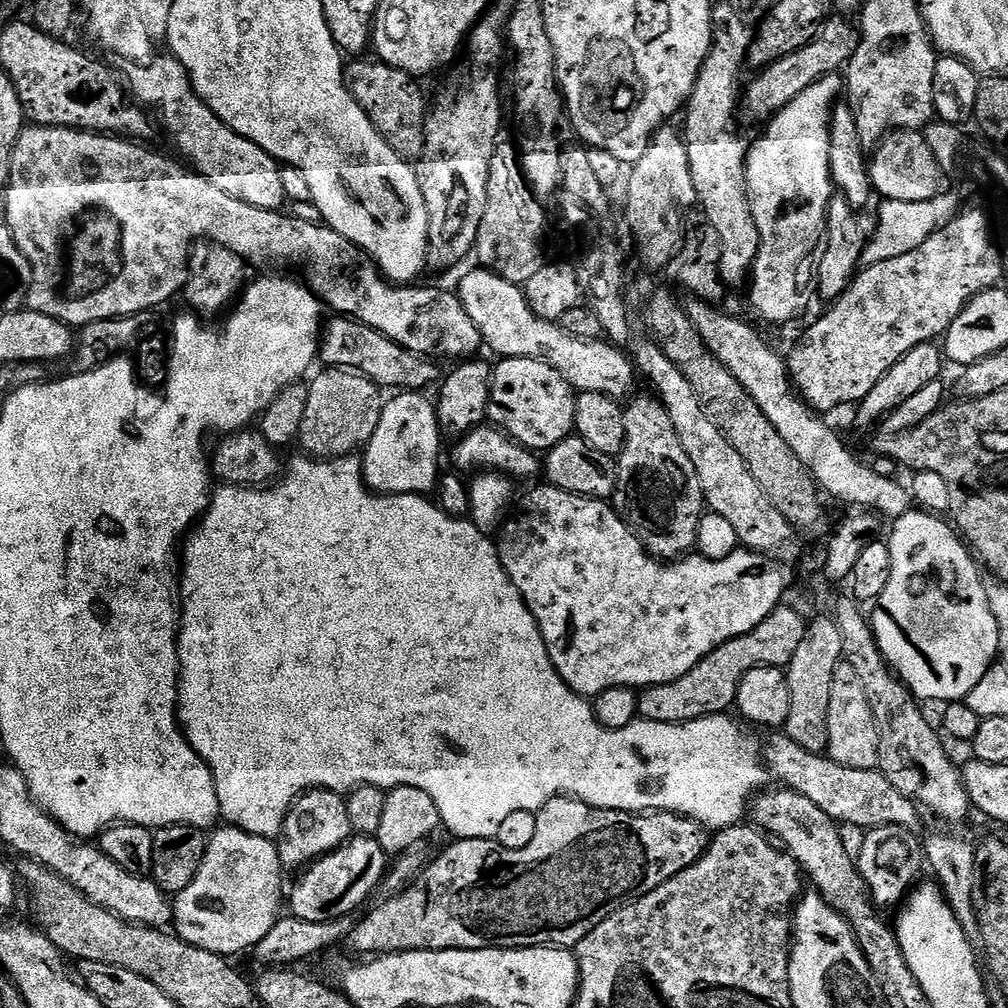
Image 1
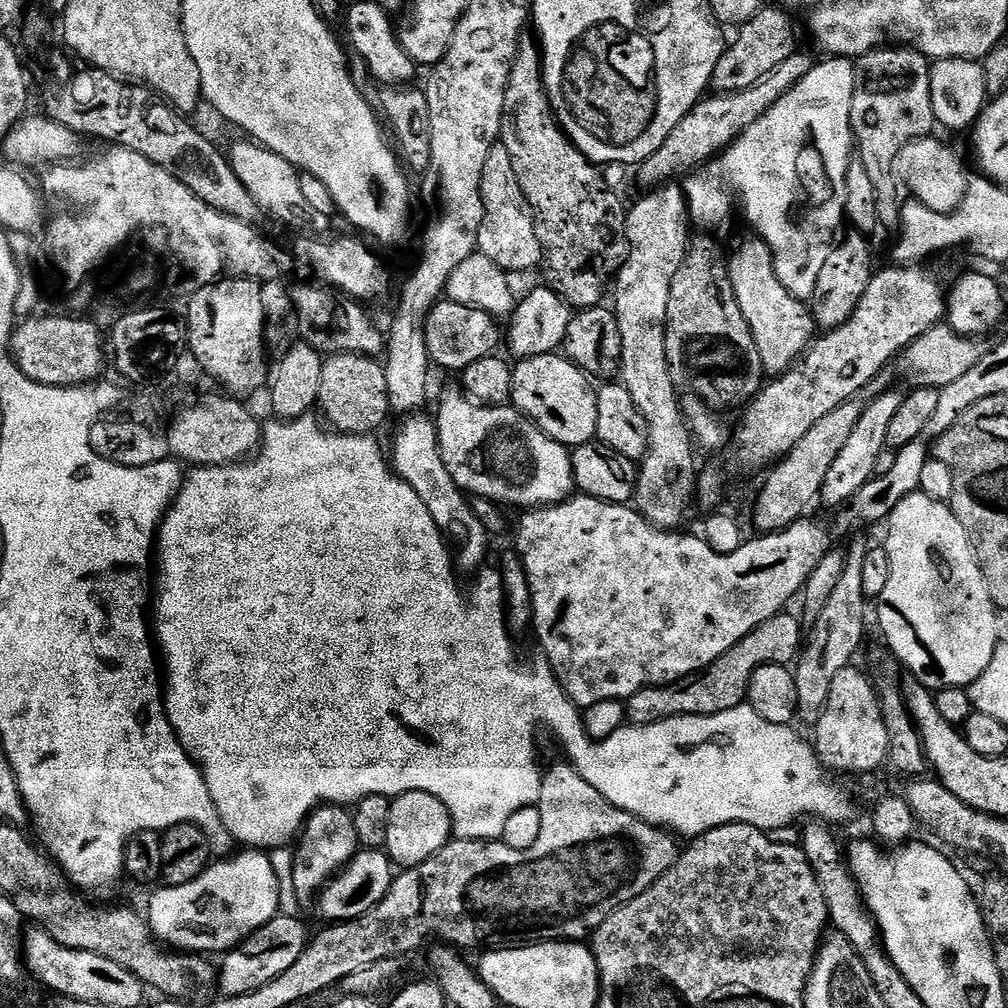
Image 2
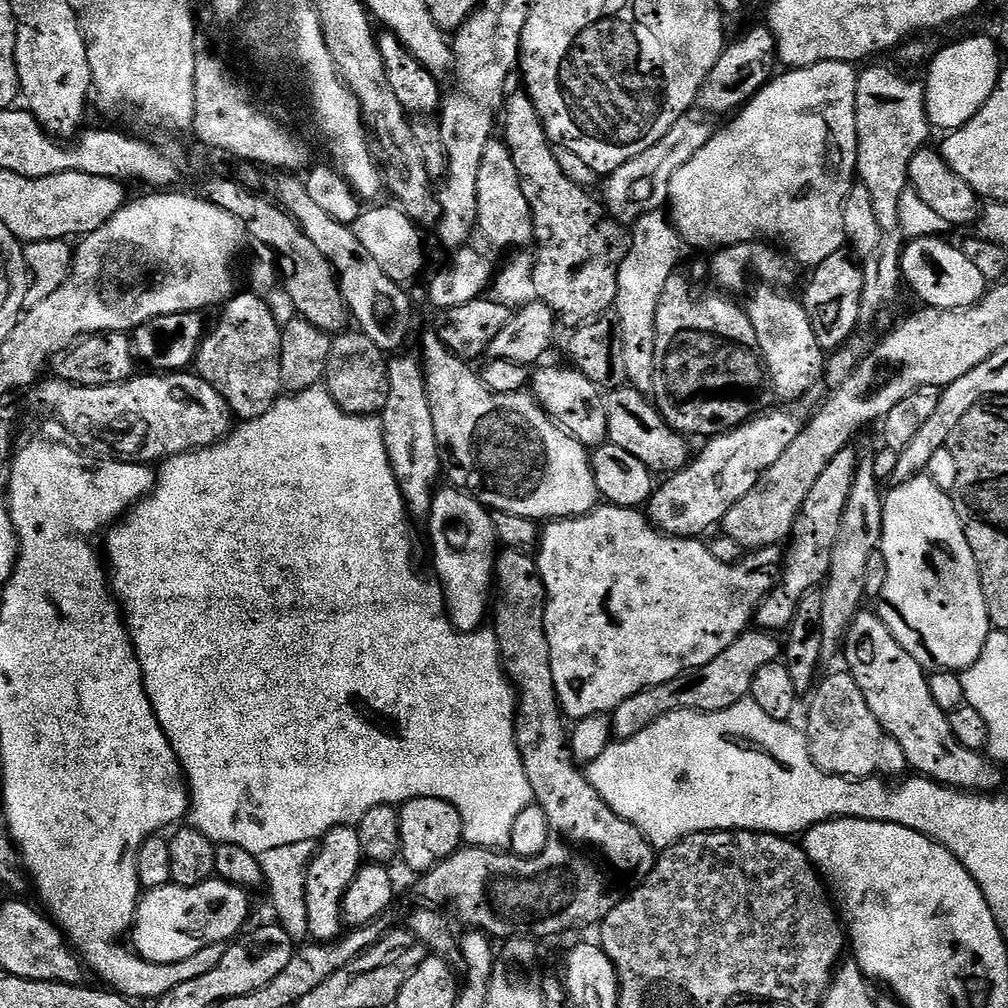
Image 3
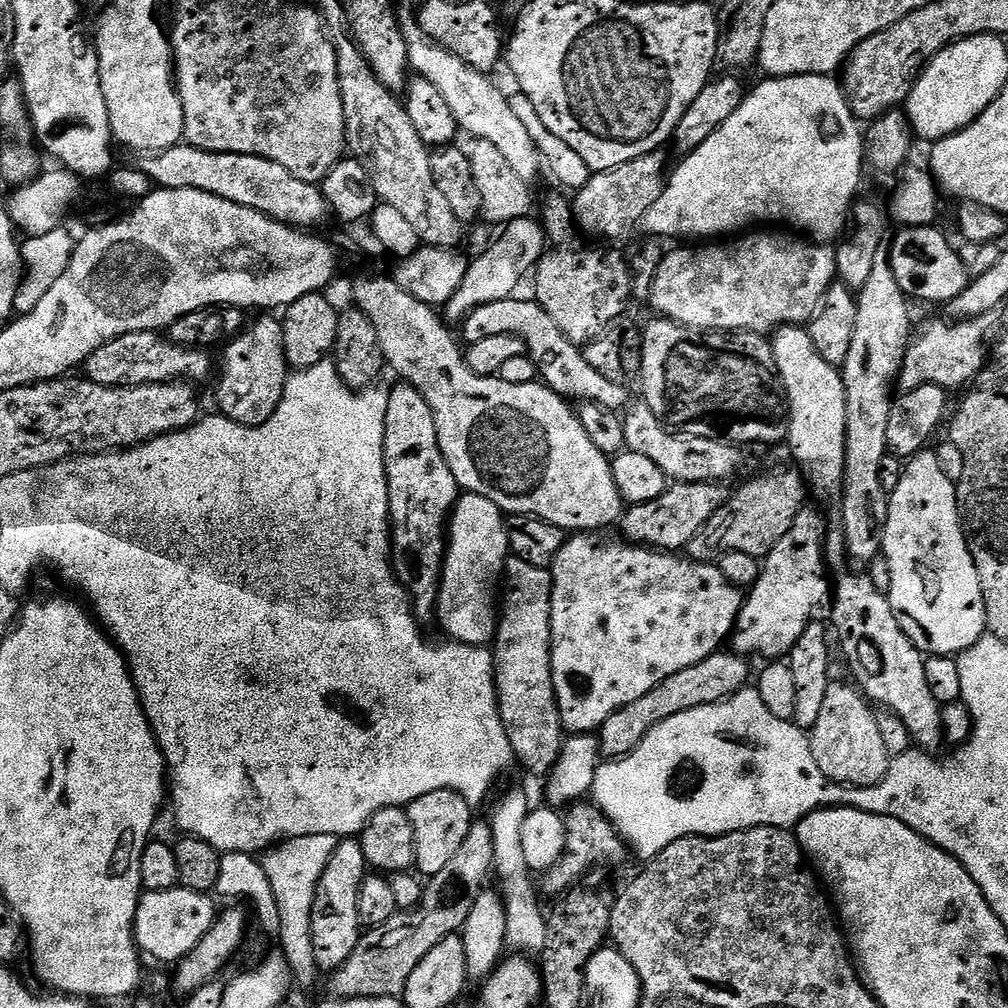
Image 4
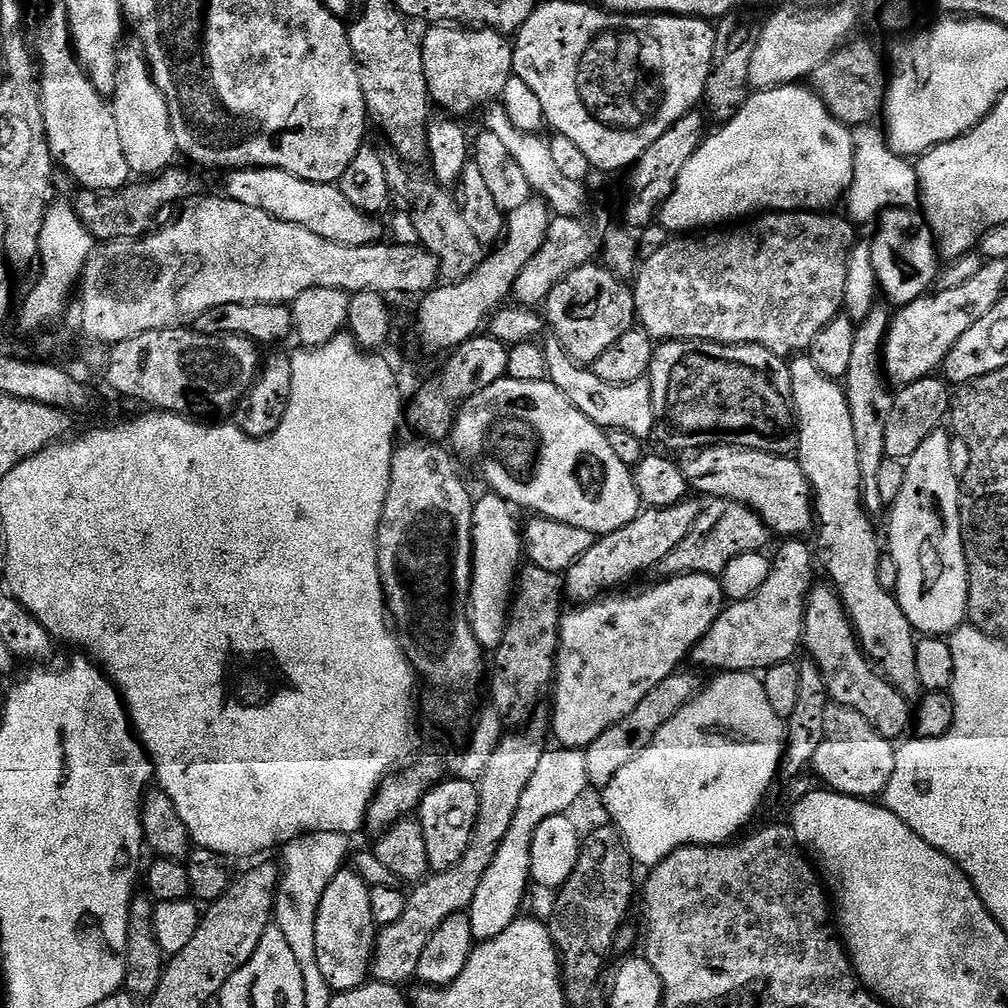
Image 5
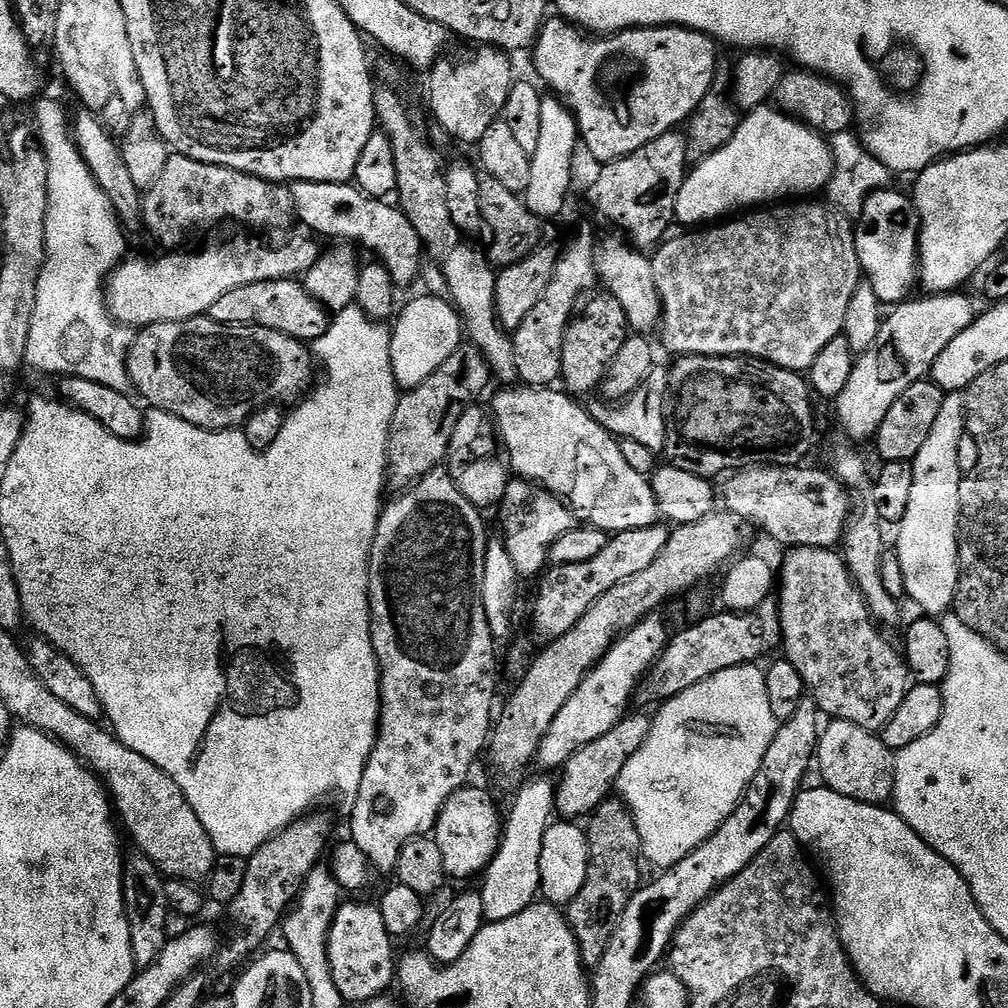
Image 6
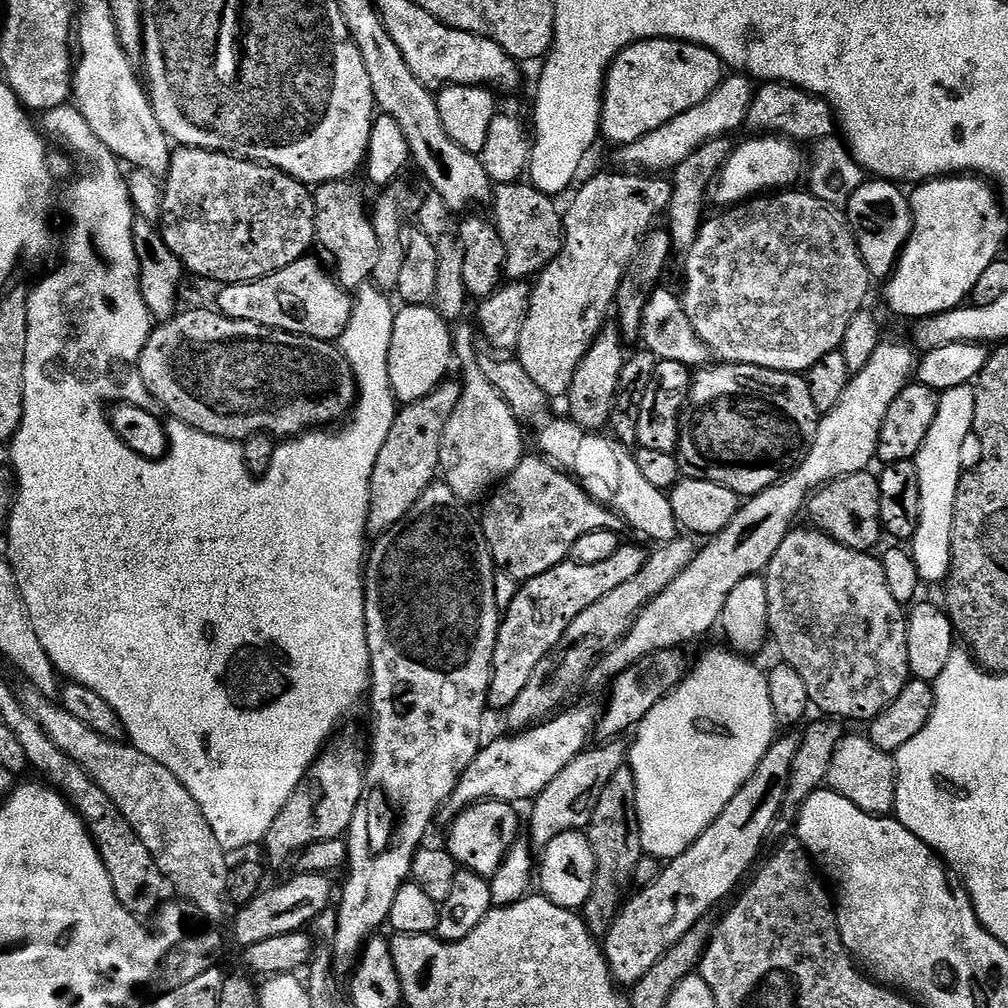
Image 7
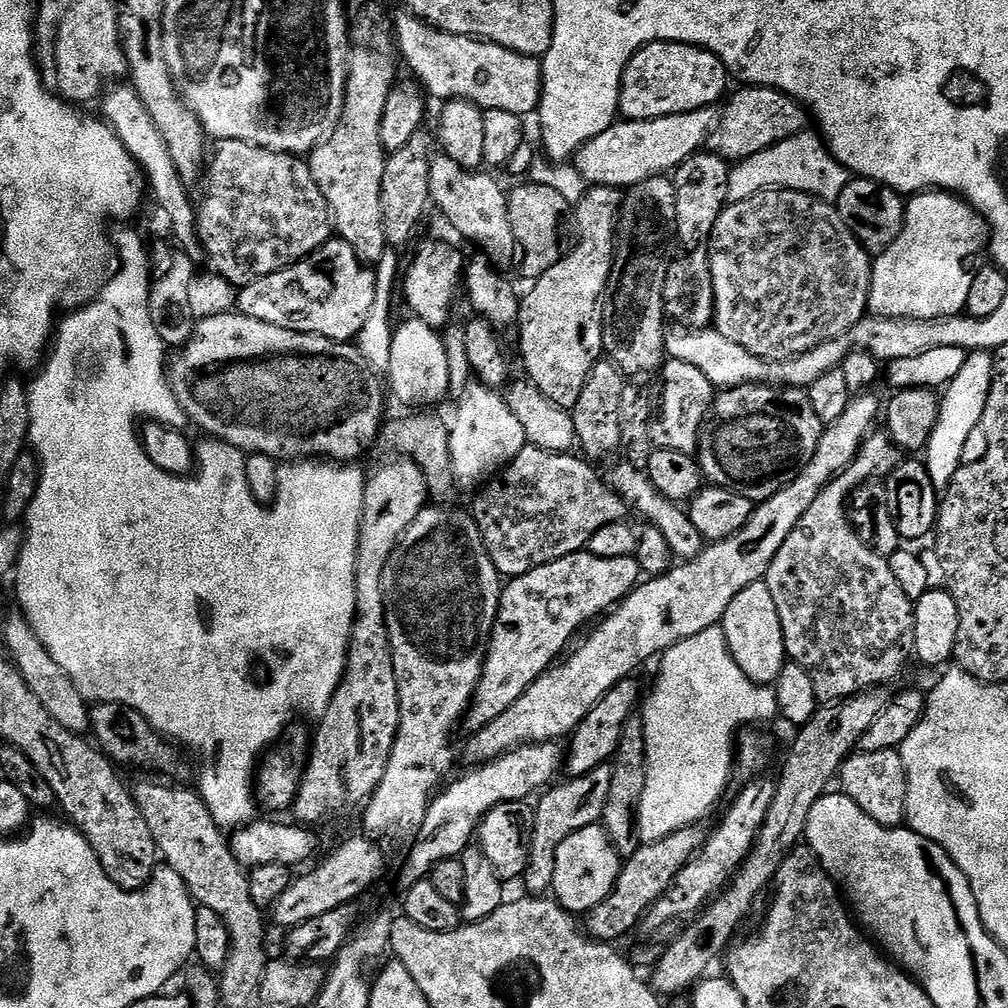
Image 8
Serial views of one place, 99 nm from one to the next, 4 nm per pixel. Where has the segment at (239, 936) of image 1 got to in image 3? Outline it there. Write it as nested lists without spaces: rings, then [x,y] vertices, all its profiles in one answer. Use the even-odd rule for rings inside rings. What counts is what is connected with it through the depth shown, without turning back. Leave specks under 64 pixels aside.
[[[213,878],[201,886],[152,888],[137,904],[132,927],[133,949],[144,960],[158,965],[177,964],[199,950],[217,947],[235,939],[244,929],[250,912],[249,893],[236,884]]]

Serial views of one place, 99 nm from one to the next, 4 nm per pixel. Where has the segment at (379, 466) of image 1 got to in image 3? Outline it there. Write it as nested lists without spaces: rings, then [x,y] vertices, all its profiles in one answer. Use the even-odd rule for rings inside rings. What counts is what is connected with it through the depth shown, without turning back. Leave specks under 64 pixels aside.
[[[441,487],[433,495],[432,511],[426,517],[428,532],[436,536],[436,573],[435,579],[444,589],[444,603],[448,609],[448,615],[452,618],[452,624],[459,632],[475,632],[477,627],[485,623],[484,607],[489,607],[489,593],[494,588],[494,537],[496,535],[492,512],[474,496],[455,487]]]

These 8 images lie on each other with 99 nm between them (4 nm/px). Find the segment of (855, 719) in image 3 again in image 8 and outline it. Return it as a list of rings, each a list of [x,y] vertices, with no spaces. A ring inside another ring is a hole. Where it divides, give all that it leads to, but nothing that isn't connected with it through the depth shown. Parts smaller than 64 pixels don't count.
[[[895,748],[877,752],[857,751],[840,766],[838,773],[839,791],[851,798],[856,805],[874,822],[883,828],[899,828],[905,823],[906,810],[906,770],[902,758]]]

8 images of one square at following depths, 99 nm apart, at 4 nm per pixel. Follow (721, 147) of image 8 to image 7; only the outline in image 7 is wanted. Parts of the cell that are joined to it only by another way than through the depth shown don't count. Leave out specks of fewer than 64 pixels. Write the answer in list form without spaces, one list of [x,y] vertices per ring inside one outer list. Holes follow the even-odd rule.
[[[764,82],[755,89],[746,124],[749,129],[753,128],[753,133],[775,134],[800,146],[825,140],[827,136],[837,135],[838,132],[836,114],[827,100],[793,84],[779,82]]]

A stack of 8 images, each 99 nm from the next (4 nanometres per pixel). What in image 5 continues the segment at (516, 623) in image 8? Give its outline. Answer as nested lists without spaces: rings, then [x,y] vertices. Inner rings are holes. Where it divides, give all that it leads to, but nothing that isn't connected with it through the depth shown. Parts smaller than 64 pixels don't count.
[[[685,498],[669,508],[645,507],[634,522],[622,526],[622,530],[614,530],[596,539],[594,546],[563,573],[565,597],[569,601],[572,599],[571,603],[576,606],[590,604],[616,590],[611,588],[626,583],[631,576],[659,566],[662,558],[666,558],[666,554],[670,554],[670,550],[674,550],[674,546],[678,546],[678,542],[692,532],[694,522],[698,522],[702,504],[699,499],[692,499],[696,498]]]

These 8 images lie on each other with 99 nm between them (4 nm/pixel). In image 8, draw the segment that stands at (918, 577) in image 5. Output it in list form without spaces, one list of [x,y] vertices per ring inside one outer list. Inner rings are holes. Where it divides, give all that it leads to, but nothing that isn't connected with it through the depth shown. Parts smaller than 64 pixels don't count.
[[[973,352],[968,355],[962,370],[958,370],[958,378],[954,378],[943,389],[940,396],[940,413],[934,426],[934,434],[930,434],[930,442],[926,449],[926,463],[933,486],[937,490],[947,488],[948,483],[962,464],[962,445],[970,438],[973,430],[980,427],[980,419],[986,410],[986,398],[992,385],[992,352]]]

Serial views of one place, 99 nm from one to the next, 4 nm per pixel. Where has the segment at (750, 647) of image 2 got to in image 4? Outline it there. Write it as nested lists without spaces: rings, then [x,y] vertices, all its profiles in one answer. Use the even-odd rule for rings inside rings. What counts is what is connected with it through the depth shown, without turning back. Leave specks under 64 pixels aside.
[[[721,650],[694,666],[686,666],[686,670],[678,670],[678,674],[670,674],[670,678],[658,682],[650,694],[642,694],[638,702],[630,702],[630,706],[622,706],[622,710],[606,718],[604,725],[598,729],[601,757],[619,760],[621,756],[629,756],[643,742],[648,731],[666,722],[666,718],[730,698],[749,683],[748,664],[745,657],[737,656],[731,650]]]

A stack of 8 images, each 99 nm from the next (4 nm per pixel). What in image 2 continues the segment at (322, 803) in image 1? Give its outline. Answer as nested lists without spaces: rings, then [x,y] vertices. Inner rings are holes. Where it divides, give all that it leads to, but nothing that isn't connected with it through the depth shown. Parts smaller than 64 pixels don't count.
[[[326,804],[314,809],[304,821],[303,829],[295,841],[292,853],[294,864],[294,894],[301,909],[315,905],[324,887],[361,851],[358,830],[354,830],[354,818],[347,807]]]

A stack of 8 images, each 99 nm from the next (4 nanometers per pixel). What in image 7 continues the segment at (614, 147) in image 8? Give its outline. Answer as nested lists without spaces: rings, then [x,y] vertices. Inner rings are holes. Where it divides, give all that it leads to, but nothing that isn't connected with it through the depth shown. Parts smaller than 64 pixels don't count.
[[[728,74],[721,79],[720,84],[706,98],[706,102],[698,102],[694,110],[686,110],[686,114],[678,114],[666,126],[658,126],[650,134],[638,138],[638,142],[630,142],[619,149],[620,160],[625,169],[639,170],[644,174],[664,174],[669,170],[675,170],[679,164],[686,162],[698,146],[706,142],[716,140],[720,136],[728,136],[741,127],[745,127],[750,110],[750,102],[754,95],[754,84],[747,75]]]

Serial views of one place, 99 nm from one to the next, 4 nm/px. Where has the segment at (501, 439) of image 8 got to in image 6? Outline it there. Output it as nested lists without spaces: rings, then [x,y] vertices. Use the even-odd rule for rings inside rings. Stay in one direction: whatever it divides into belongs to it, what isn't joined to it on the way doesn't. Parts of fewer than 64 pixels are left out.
[[[473,404],[463,412],[462,418],[454,428],[454,435],[450,442],[450,450],[446,467],[454,478],[463,496],[476,507],[484,510],[486,506],[497,505],[505,496],[506,486],[510,479],[507,465],[496,460],[484,460],[474,464],[474,456],[478,458],[490,457],[498,444],[487,415],[479,409],[479,405]]]

